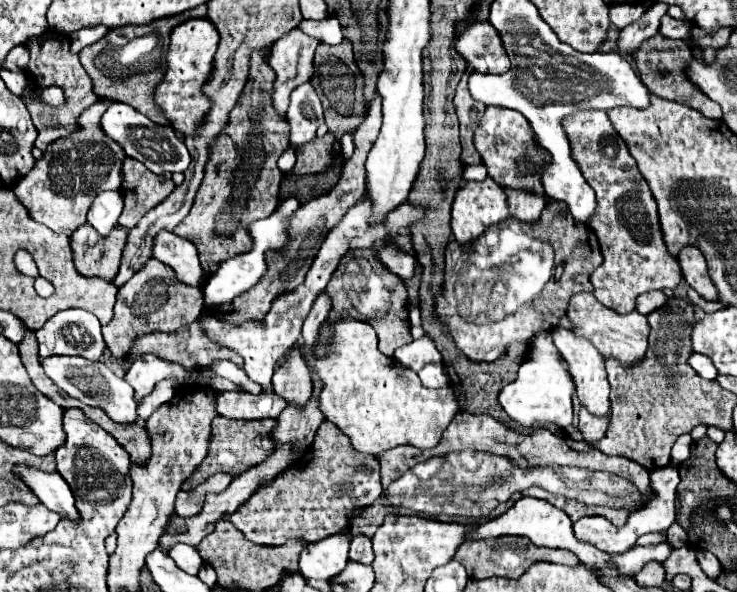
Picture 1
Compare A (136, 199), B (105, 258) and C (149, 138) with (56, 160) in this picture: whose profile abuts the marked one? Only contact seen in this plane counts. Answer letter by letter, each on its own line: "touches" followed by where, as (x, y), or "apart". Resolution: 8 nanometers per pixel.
A: touches (121, 173)
B: touches (77, 229)
C: touches (109, 134)

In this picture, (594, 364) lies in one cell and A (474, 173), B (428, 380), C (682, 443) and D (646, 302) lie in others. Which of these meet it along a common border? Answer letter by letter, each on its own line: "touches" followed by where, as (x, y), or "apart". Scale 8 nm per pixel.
A: apart
B: apart
C: apart
D: apart

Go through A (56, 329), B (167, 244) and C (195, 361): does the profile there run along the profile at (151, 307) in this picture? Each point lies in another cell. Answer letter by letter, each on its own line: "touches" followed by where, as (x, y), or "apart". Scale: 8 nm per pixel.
A: touches (103, 339)
B: touches (175, 274)
C: touches (159, 331)

